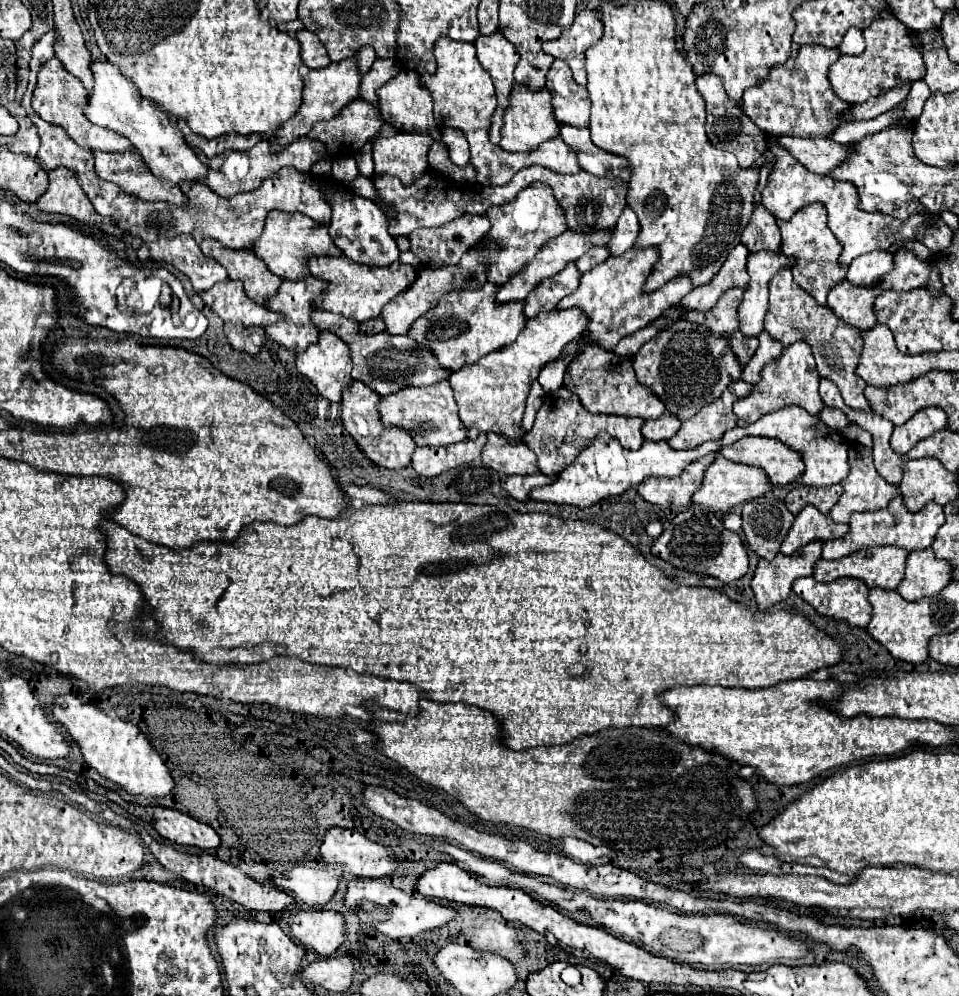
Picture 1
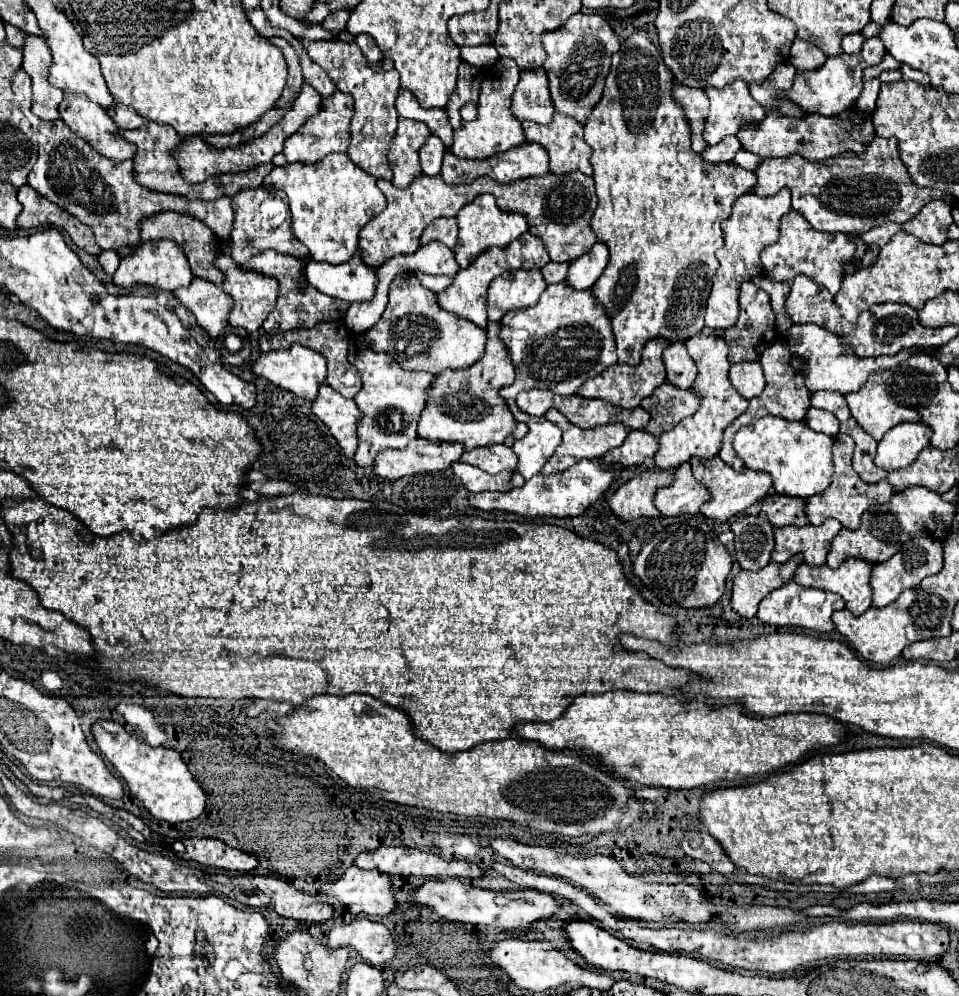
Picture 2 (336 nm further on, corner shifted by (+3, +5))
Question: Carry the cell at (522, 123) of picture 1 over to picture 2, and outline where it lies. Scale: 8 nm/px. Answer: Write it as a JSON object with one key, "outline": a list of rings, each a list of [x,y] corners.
{"outline":[[[499,58],[497,64],[493,66],[491,74],[483,80],[481,84],[481,94],[479,94],[479,116],[473,122],[465,122],[455,134],[453,134],[453,144],[451,144],[451,152],[459,158],[491,158],[495,154],[501,154],[509,148],[515,148],[525,140],[525,132],[521,122],[511,114],[511,96],[515,92],[515,86],[519,82],[519,66],[511,60],[511,58]]]}

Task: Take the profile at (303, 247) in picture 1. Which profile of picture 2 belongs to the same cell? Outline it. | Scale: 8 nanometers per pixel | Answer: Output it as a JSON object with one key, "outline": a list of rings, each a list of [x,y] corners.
{"outline":[[[255,188],[255,190],[241,190],[233,202],[235,202],[235,222],[233,222],[233,232],[231,232],[231,258],[237,262],[237,264],[245,264],[249,262],[253,256],[273,248],[277,252],[283,252],[283,254],[291,254],[291,256],[297,256],[297,258],[309,258],[309,250],[307,246],[303,246],[295,234],[291,234],[291,228],[289,228],[289,220],[285,224],[281,224],[279,228],[275,230],[263,230],[261,228],[261,216],[259,216],[259,204],[269,196],[267,190],[263,188]]]}

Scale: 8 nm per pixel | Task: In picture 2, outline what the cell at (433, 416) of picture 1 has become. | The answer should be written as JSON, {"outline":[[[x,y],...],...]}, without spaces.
{"outline":[[[351,334],[349,346],[349,362],[361,374],[363,388],[355,396],[363,418],[359,422],[359,448],[355,454],[355,462],[359,466],[373,466],[373,458],[377,452],[387,448],[405,448],[411,440],[417,438],[417,424],[421,412],[427,408],[427,394],[433,386],[435,376],[429,372],[407,372],[403,370],[389,354],[373,352],[365,346],[363,334]]]}

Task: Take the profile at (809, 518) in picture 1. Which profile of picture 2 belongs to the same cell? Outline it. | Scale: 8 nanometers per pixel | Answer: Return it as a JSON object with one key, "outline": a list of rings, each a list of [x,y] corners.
{"outline":[[[827,518],[821,526],[783,526],[775,530],[775,550],[771,552],[773,562],[787,562],[795,554],[803,554],[811,566],[823,566],[831,540],[841,530],[841,524]]]}

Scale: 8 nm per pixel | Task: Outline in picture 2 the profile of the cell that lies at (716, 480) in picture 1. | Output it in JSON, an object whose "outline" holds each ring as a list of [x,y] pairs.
{"outline":[[[689,462],[677,468],[675,482],[671,486],[659,488],[655,494],[655,506],[663,516],[697,514],[707,500],[711,500],[711,492],[695,480]]]}

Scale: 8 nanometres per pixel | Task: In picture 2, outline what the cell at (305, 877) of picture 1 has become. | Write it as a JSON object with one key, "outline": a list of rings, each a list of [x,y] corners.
{"outline":[[[357,866],[347,868],[337,880],[325,882],[321,892],[345,904],[345,910],[353,916],[387,916],[393,912],[397,900],[393,898],[391,880],[387,874],[373,870],[363,870]]]}

